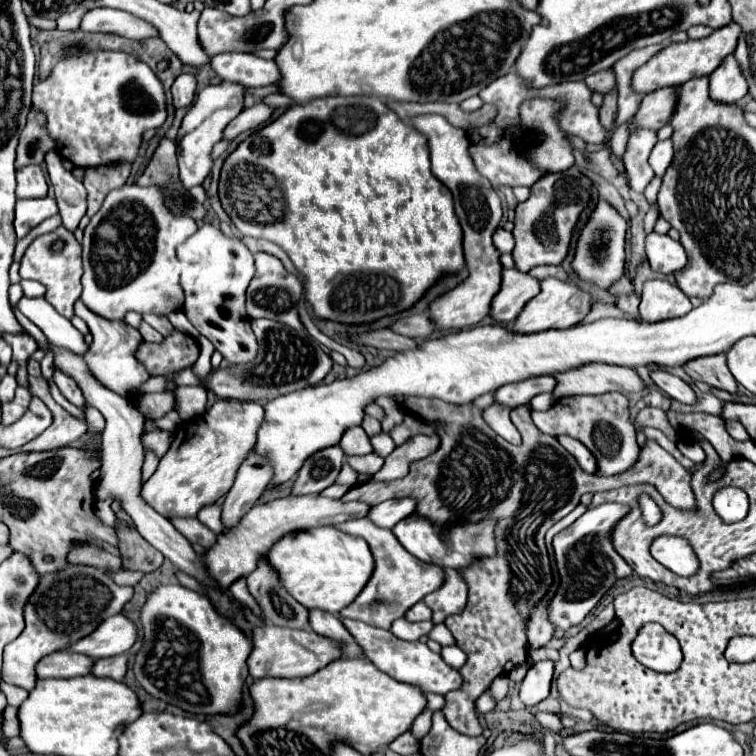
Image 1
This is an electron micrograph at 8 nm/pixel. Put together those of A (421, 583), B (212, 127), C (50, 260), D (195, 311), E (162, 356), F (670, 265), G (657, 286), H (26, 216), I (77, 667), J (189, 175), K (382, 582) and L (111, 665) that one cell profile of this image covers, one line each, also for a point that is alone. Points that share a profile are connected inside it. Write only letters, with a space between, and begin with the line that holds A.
A K
B J
C
D
E
F
G
H
I
L

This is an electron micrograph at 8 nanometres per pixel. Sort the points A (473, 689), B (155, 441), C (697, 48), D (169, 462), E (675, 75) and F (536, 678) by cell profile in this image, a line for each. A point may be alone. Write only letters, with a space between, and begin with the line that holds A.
A
B
C E
D
F

